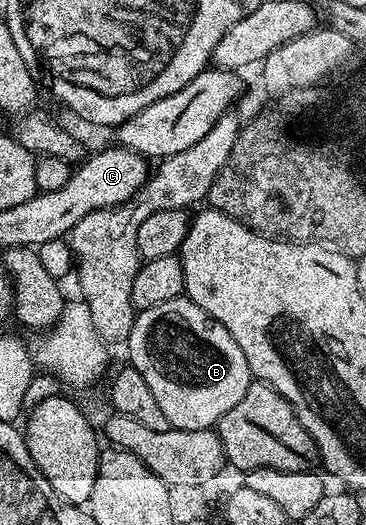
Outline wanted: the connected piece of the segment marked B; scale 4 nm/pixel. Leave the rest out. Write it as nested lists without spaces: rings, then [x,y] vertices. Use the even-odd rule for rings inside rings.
[[[180,296],[173,300],[165,300],[165,304],[157,304],[157,308],[149,308],[136,313],[131,335],[127,337],[125,349],[129,357],[129,365],[141,372],[145,384],[153,391],[157,405],[165,411],[172,428],[177,430],[210,430],[245,396],[251,387],[252,377],[249,364],[245,360],[245,352],[237,348],[237,340],[229,336],[229,332],[205,308],[193,304],[193,300]]]

